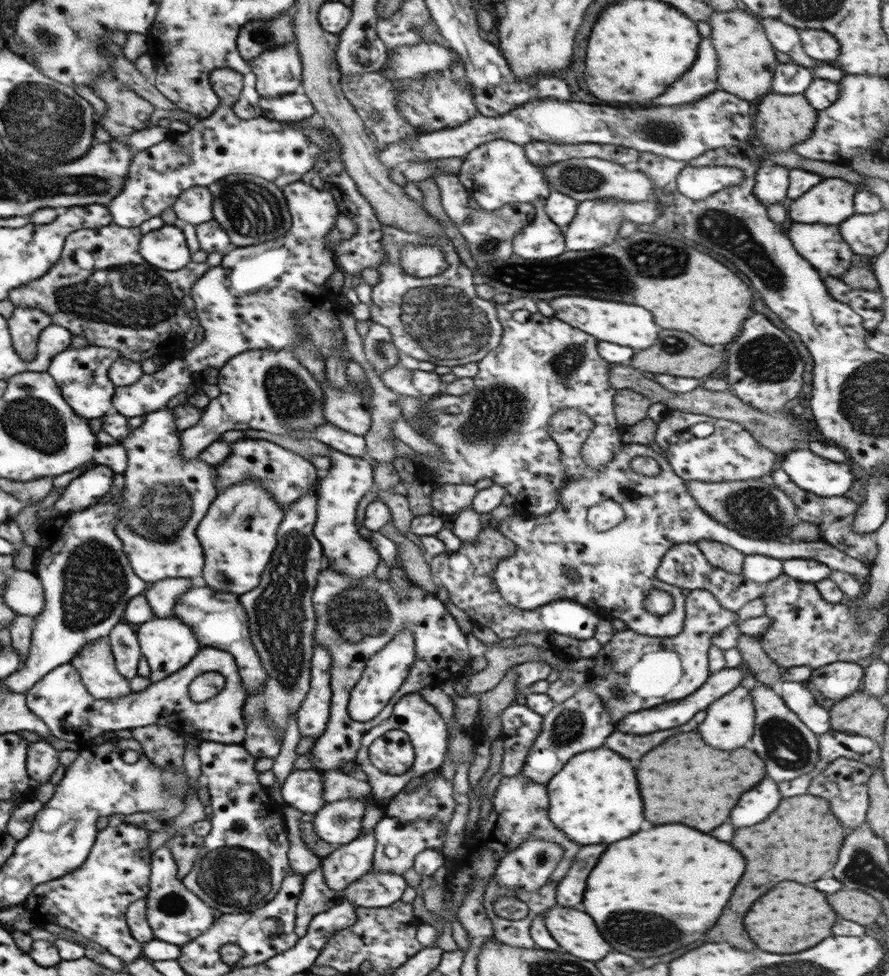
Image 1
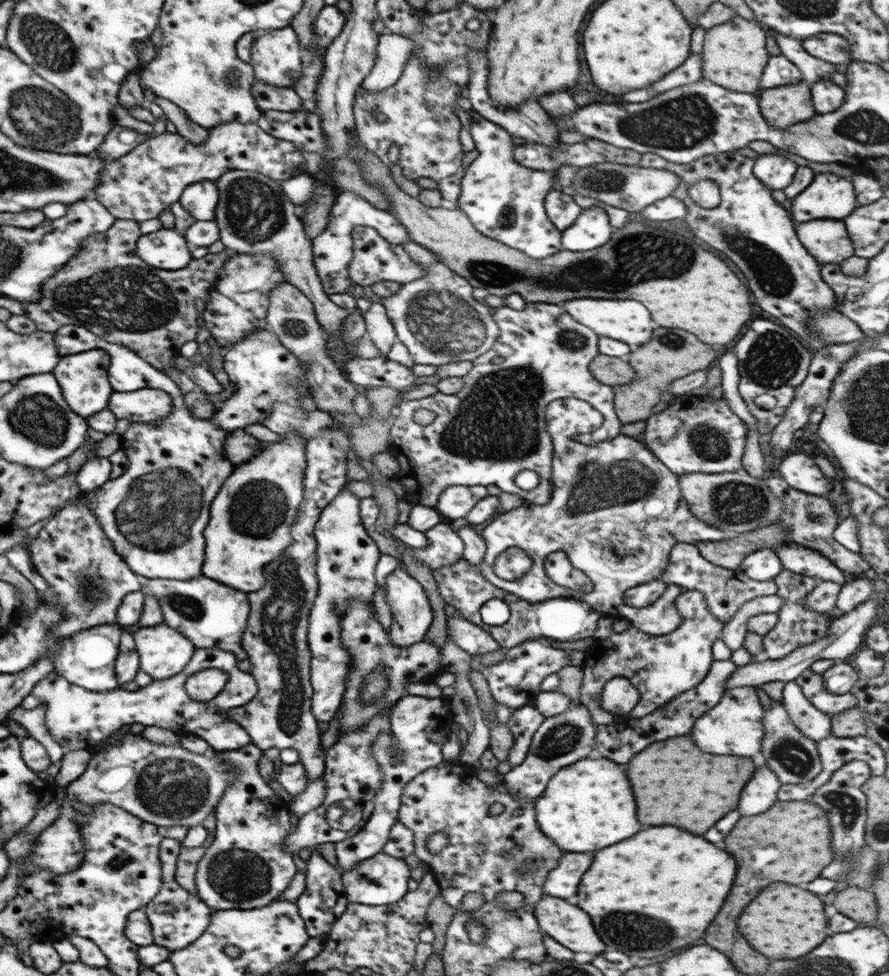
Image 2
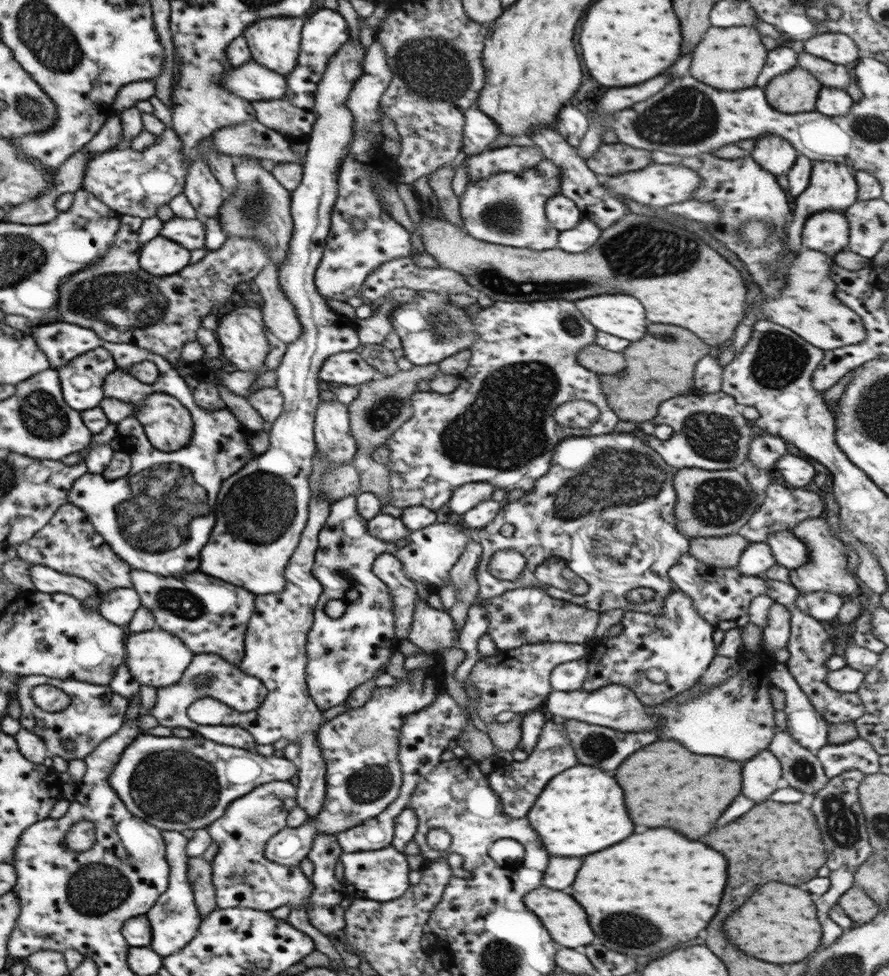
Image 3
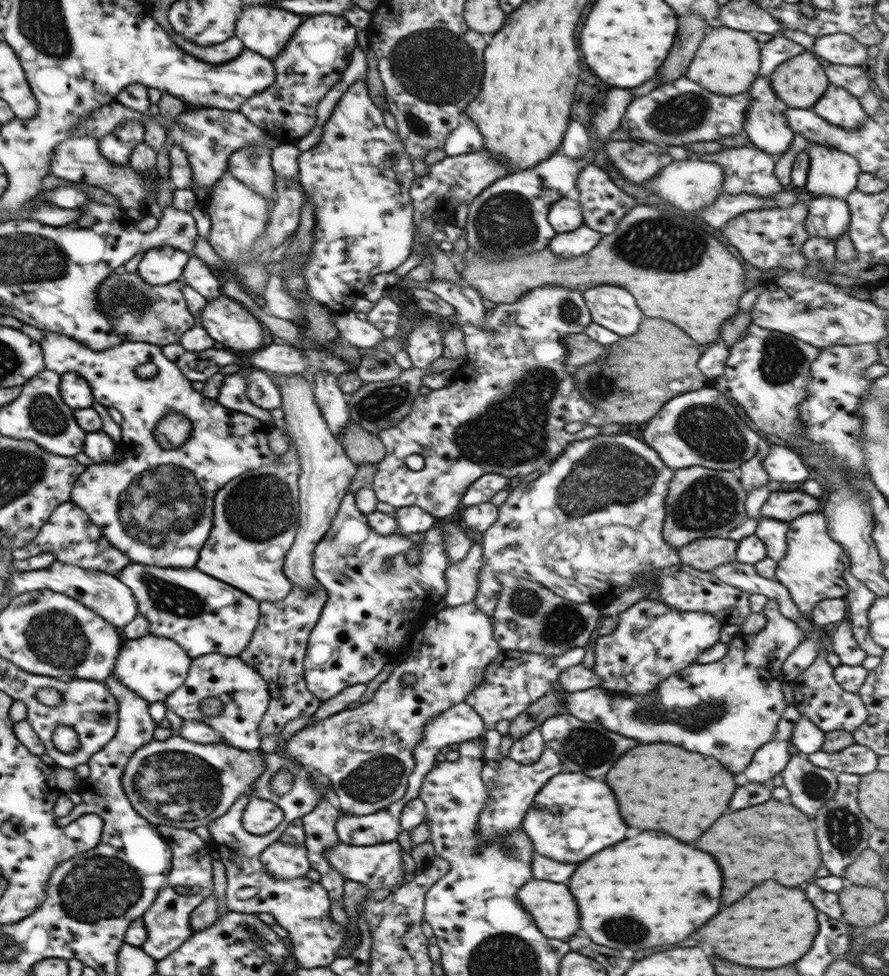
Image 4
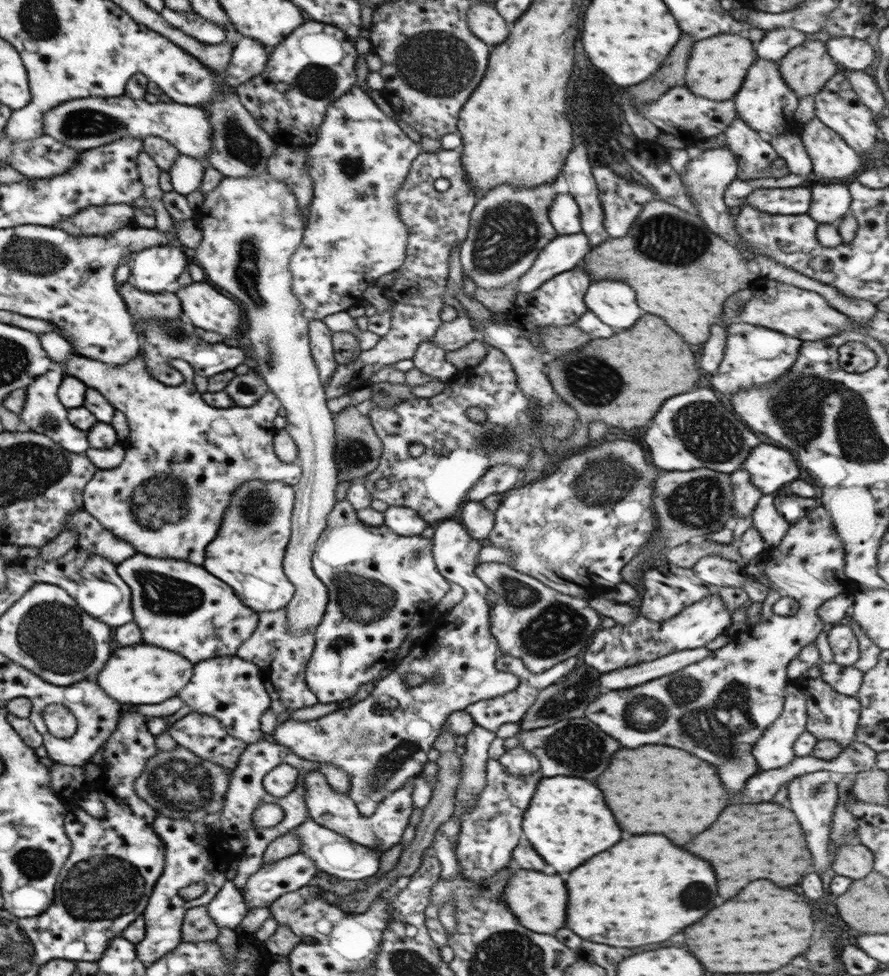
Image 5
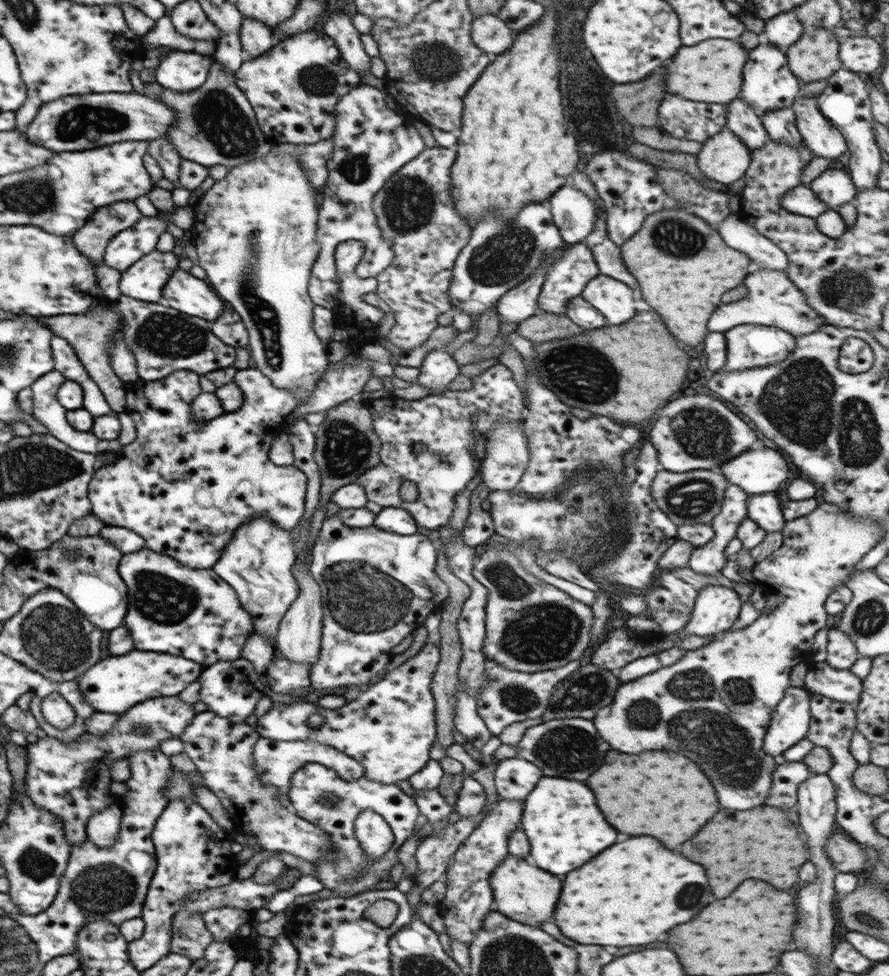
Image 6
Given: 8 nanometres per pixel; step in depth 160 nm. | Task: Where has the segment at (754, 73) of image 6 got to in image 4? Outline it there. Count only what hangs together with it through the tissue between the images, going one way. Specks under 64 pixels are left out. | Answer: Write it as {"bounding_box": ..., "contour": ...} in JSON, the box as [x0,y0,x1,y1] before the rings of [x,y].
{"bounding_box":[742,78,793,158],"contour":[[[757,78],[751,84],[749,96],[753,100],[749,102],[749,112],[745,112],[742,133],[752,146],[779,158],[793,138],[793,132],[783,117],[783,110],[787,107],[775,96],[765,78]]]}

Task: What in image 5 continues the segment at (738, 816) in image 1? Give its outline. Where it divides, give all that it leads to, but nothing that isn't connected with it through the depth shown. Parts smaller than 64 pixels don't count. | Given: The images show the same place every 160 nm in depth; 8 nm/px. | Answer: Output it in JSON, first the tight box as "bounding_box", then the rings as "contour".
{"bounding_box":[752,684,805,772],"contour":[[[787,684],[780,715],[763,731],[752,748],[758,772],[789,764],[795,757],[793,743],[805,731],[805,726],[805,695],[796,687]]]}

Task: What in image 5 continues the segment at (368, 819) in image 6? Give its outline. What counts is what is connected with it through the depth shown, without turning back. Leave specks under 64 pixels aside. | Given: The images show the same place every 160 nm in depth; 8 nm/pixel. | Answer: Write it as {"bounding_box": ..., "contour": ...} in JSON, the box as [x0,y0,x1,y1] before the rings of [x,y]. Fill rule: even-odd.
{"bounding_box":[271,519,518,817],"contour":[[[450,519],[434,525],[434,529],[435,532],[430,539],[432,540],[432,559],[436,564],[437,572],[449,585],[457,584],[463,590],[463,599],[448,611],[436,615],[433,622],[427,625],[424,634],[415,640],[415,652],[405,655],[394,670],[384,678],[376,679],[369,686],[370,691],[365,699],[344,709],[338,708],[315,720],[309,720],[300,715],[293,720],[288,718],[282,724],[275,726],[271,735],[277,744],[303,760],[332,764],[346,772],[350,785],[345,793],[353,801],[359,814],[364,817],[369,816],[376,809],[376,804],[381,802],[388,793],[399,790],[407,780],[420,774],[423,765],[428,761],[425,755],[432,748],[444,720],[451,712],[464,710],[467,705],[477,701],[501,696],[514,689],[518,681],[513,674],[499,672],[494,667],[495,659],[503,652],[498,649],[497,641],[490,633],[488,617],[490,605],[487,605],[485,601],[488,589],[474,573],[474,558],[481,546],[460,524]],[[405,673],[419,674],[424,678],[438,676],[440,681],[433,685],[427,679],[422,684],[409,687],[403,683]]]}

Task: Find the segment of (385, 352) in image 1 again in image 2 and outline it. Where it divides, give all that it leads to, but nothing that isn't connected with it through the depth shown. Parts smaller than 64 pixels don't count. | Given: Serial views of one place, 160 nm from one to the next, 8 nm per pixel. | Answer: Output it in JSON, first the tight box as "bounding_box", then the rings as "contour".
{"bounding_box":[362,299,396,356],"contour":[[[376,299],[370,300],[370,306],[362,312],[365,332],[368,339],[382,356],[388,353],[396,340],[396,334],[391,321],[387,318],[384,306]]]}

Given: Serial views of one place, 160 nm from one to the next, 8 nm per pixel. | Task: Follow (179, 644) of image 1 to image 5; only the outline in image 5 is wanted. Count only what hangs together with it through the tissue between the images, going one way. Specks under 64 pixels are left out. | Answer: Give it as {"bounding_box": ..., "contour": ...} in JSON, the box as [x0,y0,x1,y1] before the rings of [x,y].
{"bounding_box":[92,642,192,706],"contour":[[[143,642],[117,648],[103,670],[92,679],[121,706],[159,704],[173,698],[187,684],[192,673],[192,662],[179,653],[155,648]]]}

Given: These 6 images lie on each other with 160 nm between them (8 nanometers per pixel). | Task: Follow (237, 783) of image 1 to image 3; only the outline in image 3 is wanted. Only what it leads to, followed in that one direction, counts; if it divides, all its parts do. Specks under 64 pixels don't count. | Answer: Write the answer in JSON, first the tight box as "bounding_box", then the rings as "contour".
{"bounding_box":[208,780,312,911],"contour":[[[273,780],[252,788],[249,793],[232,800],[222,815],[215,819],[208,829],[212,842],[217,844],[217,850],[211,860],[211,884],[215,889],[215,902],[219,909],[244,908],[256,911],[271,911],[279,906],[289,905],[291,908],[304,906],[305,911],[310,907],[310,892],[312,884],[310,880],[301,873],[298,866],[283,866],[266,859],[264,855],[265,843],[286,827],[286,816],[288,812],[297,806],[296,788],[282,780]]]}

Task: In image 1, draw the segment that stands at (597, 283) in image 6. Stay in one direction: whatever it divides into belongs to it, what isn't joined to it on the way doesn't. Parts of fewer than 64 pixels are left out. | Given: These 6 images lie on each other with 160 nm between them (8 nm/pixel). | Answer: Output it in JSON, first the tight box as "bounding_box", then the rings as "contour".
{"bounding_box":[546,296,659,348],"contour":[[[556,296],[546,303],[554,310],[554,317],[561,322],[593,336],[601,342],[612,342],[629,348],[649,348],[657,338],[659,328],[653,324],[651,314],[633,304],[615,304],[588,296]]]}

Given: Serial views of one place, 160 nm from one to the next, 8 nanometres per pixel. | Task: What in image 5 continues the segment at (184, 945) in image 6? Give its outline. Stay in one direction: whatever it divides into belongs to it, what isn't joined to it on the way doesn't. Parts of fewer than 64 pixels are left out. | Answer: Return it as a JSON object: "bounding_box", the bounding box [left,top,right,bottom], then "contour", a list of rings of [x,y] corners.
{"bounding_box":[181,906,218,943],"contour":[[[204,906],[188,908],[181,922],[181,942],[199,943],[215,940],[218,936],[218,928],[213,922]]]}

